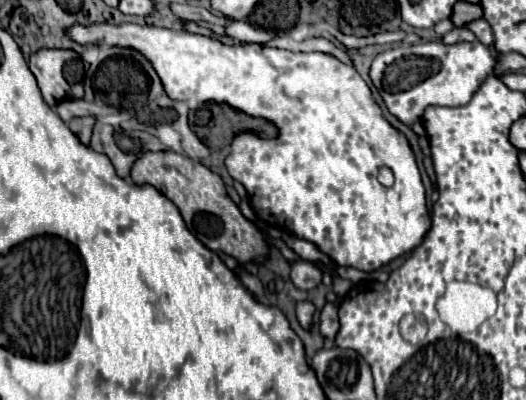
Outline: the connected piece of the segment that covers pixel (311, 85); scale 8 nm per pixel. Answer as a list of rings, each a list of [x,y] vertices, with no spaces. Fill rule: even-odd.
[[[94,24],[70,28],[72,40],[80,44],[128,46],[142,52],[156,68],[166,92],[174,100],[214,100],[238,108],[250,116],[266,118],[280,130],[278,138],[264,140],[256,134],[236,136],[232,152],[226,158],[228,174],[242,182],[248,198],[260,218],[272,214],[278,226],[284,226],[298,238],[314,242],[338,266],[352,266],[362,272],[378,270],[392,260],[412,252],[430,228],[426,194],[422,178],[408,140],[388,124],[374,102],[370,88],[360,74],[338,58],[322,52],[288,52],[264,48],[260,44],[224,46],[212,38],[188,32],[174,32],[146,24]],[[386,166],[394,172],[394,186],[384,188],[378,182],[378,170]]]

